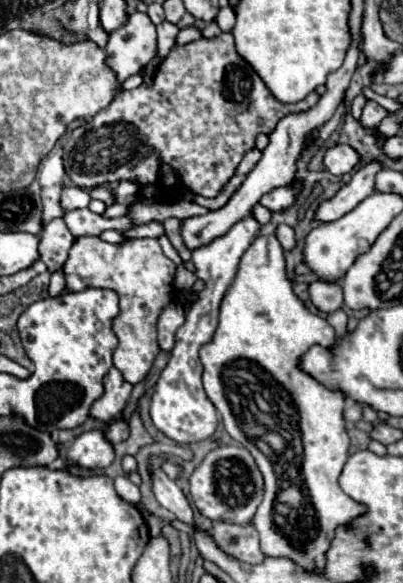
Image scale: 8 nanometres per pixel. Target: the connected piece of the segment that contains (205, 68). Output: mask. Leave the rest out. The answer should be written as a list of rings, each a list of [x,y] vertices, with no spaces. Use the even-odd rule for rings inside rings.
[[[221,33],[219,37],[211,39],[203,37],[183,47],[173,47],[167,59],[155,71],[153,87],[141,85],[131,91],[119,91],[109,107],[101,109],[83,127],[77,127],[63,143],[65,171],[75,185],[87,189],[123,179],[137,179],[141,185],[147,185],[157,183],[155,179],[161,159],[175,169],[181,187],[191,189],[195,195],[213,197],[219,195],[221,187],[225,187],[225,183],[233,177],[233,171],[239,167],[243,155],[255,147],[259,133],[269,135],[281,117],[307,111],[317,103],[317,99],[317,93],[309,93],[297,103],[285,105],[277,101],[263,79],[249,67],[249,63],[245,63],[245,59],[241,59],[241,55],[237,55],[233,33]]]

